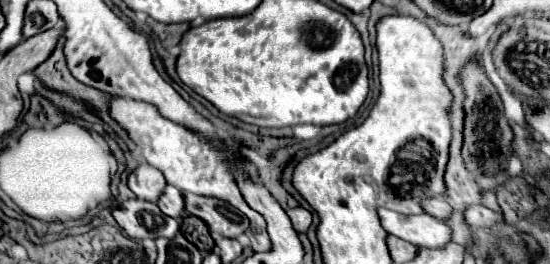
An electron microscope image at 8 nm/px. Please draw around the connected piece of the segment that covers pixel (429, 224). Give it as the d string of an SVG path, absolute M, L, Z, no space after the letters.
M379 207L377 213L379 213L379 221L381 221L383 229L389 235L405 239L413 245L439 247L439 245L449 243L449 239L451 239L449 227L443 221L439 221L427 213L401 215L401 213L395 213L385 207Z

